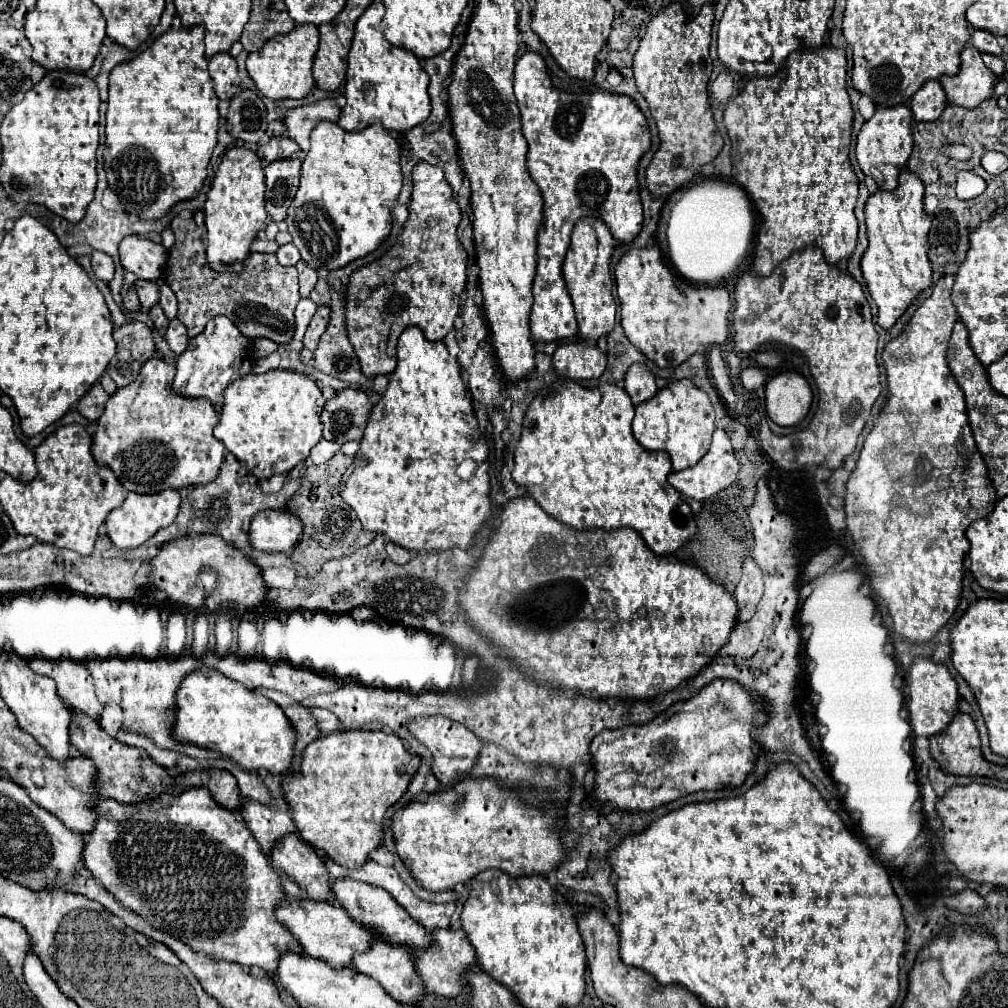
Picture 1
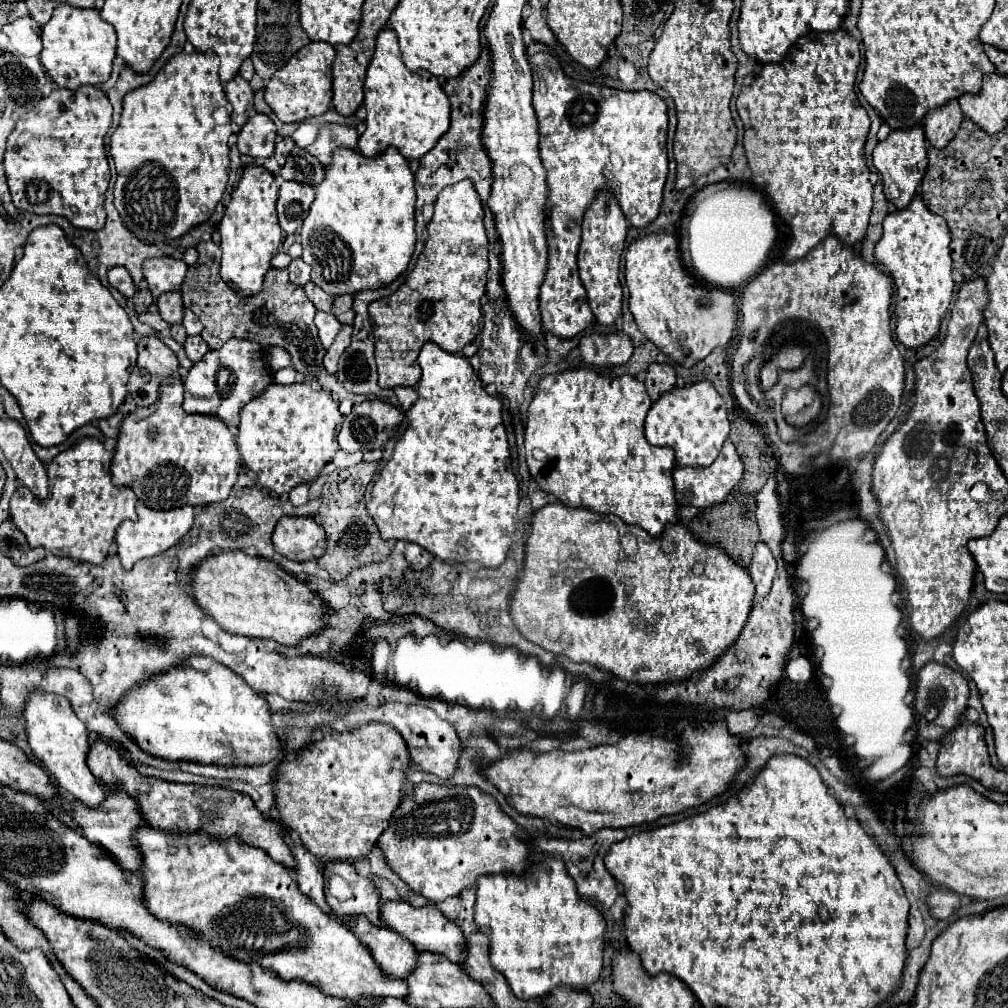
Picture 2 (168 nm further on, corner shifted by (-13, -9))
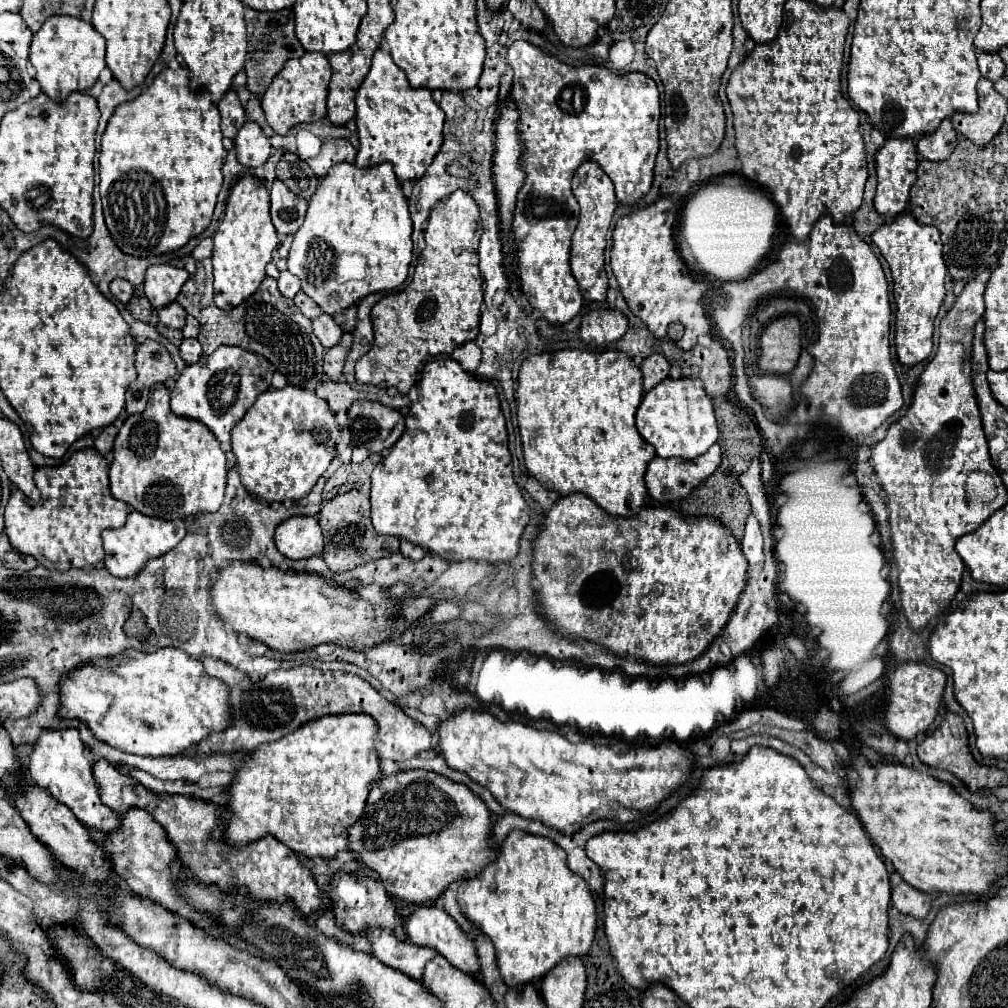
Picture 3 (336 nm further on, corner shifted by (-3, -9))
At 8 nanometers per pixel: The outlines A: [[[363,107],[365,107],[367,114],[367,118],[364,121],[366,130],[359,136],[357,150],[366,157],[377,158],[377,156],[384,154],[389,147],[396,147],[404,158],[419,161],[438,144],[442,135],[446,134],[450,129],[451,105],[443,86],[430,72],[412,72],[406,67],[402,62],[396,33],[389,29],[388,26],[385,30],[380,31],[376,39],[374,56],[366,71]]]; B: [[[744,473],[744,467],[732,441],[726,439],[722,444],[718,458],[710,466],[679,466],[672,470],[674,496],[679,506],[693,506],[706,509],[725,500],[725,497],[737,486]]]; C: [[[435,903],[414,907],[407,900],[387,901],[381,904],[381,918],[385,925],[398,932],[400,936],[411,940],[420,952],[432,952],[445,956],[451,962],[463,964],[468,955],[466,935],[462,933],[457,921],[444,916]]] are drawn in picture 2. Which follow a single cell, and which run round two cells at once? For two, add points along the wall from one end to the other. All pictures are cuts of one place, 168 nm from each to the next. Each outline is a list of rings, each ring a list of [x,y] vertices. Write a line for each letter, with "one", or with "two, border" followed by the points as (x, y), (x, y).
A: one
B: one
C: one

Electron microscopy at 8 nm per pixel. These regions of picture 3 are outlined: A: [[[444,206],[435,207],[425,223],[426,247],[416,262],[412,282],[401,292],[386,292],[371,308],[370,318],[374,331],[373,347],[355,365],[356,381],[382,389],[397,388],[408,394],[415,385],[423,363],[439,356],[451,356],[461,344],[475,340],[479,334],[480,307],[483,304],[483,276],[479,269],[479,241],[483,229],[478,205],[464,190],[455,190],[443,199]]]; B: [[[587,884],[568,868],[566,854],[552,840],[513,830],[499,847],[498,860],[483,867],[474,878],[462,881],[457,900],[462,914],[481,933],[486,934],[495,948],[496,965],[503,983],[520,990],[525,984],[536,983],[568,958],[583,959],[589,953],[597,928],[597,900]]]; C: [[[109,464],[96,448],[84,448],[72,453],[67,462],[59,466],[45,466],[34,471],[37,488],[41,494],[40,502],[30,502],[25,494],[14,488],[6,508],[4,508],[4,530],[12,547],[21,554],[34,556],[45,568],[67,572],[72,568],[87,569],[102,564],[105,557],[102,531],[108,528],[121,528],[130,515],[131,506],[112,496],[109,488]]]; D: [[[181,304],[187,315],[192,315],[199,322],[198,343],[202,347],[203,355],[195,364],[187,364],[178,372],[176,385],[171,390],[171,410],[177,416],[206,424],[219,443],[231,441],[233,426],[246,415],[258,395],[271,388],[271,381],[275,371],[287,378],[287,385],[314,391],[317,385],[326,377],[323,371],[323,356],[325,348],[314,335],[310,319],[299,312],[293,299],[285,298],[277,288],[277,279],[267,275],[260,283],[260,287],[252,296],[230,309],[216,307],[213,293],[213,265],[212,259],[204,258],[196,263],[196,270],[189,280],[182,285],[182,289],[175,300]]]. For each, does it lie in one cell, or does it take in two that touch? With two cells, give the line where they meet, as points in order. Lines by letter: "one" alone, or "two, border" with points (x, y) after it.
A: one
B: one
C: one
D: two, border (203, 355), (214, 351), (221, 344), (238, 345), (265, 357), (275, 370)

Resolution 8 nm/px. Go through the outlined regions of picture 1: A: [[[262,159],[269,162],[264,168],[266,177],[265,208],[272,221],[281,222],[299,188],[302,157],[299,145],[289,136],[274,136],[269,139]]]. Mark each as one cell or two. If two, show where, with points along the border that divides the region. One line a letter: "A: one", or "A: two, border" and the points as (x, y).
A: two, border (297, 154), (289, 158), (279, 158), (269, 162)

